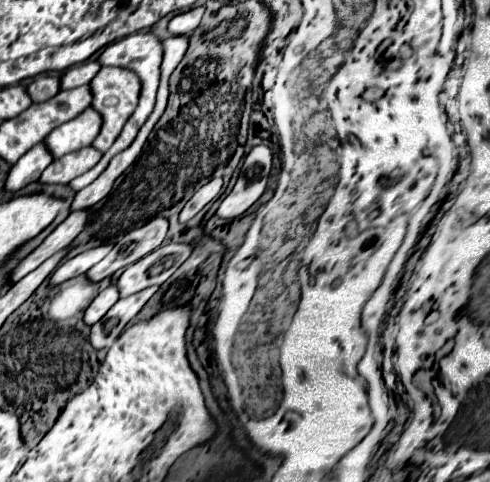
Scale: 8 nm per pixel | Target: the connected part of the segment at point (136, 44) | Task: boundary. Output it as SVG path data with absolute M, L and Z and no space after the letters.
M136 32L136 34L130 34L130 36L126 36L126 38L122 38L122 40L118 40L118 42L112 42L112 44L108 44L104 50L102 50L102 54L98 56L98 62L100 62L100 66L116 66L116 68L128 68L128 70L134 70L136 74L138 74L138 78L140 78L140 82L142 82L142 92L140 92L140 104L138 104L138 108L134 110L134 114L128 118L128 124L122 128L122 132L120 132L120 136L116 138L116 142L110 146L110 150L102 156L102 160L94 166L94 168L90 168L88 172L84 172L82 176L78 176L78 178L74 178L72 182L70 182L70 188L74 190L74 192L78 192L78 190L82 190L82 188L86 188L88 184L92 184L102 172L104 172L104 168L108 166L108 162L110 162L110 158L112 156L116 156L118 152L122 152L122 150L126 150L132 142L134 142L134 138L136 138L136 134L138 134L138 130L140 130L140 126L146 122L146 118L152 114L152 110L154 110L154 104L156 104L156 90L158 90L158 82L160 82L160 62L162 62L162 42L154 36L154 34L150 34L150 32Z

